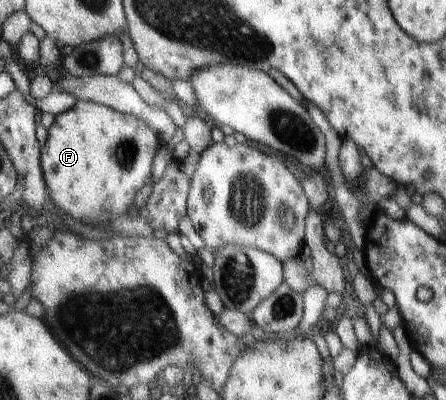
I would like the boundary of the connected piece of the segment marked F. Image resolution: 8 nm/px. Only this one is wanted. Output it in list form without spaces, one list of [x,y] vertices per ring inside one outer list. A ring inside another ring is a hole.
[[[78,101],[72,110],[57,115],[55,125],[49,128],[47,141],[41,145],[49,200],[60,213],[70,214],[82,224],[96,227],[114,223],[120,227],[123,218],[131,214],[134,198],[140,188],[152,180],[152,164],[162,145],[159,134],[140,117],[92,101]]]

